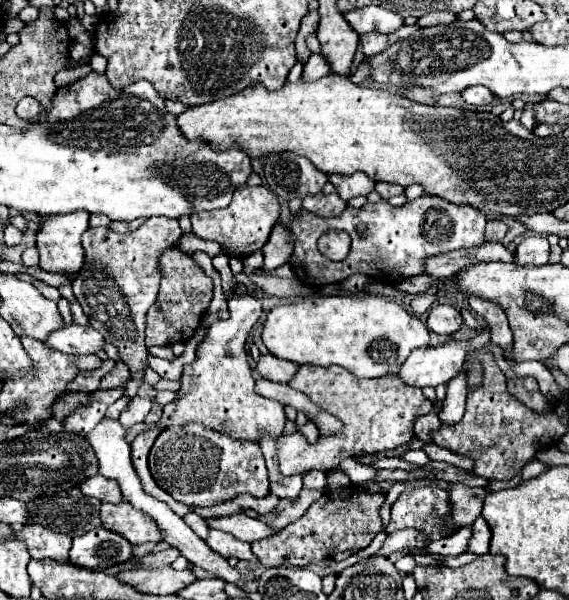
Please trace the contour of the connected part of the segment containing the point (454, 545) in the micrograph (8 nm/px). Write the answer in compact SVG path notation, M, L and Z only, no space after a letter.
M463 527L459 529L455 535L449 535L445 539L439 539L439 541L431 541L425 549L429 553L439 553L439 555L461 555L467 551L467 541L471 537L471 527Z

